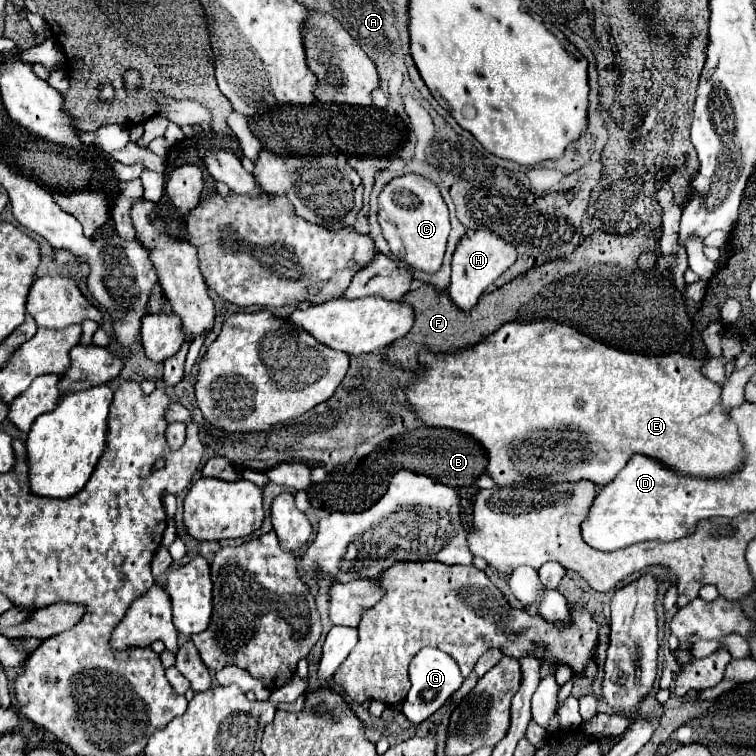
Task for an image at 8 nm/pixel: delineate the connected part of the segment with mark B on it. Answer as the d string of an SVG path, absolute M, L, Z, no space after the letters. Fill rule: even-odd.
M418 427L406 431L404 435L388 439L384 445L380 445L378 451L370 453L360 461L348 461L336 465L320 485L308 491L308 497L312 507L322 507L330 511L364 511L370 509L384 495L384 491L388 489L388 481L396 471L410 469L434 477L450 487L456 487L462 499L462 513L470 515L474 507L474 497L480 491L474 483L482 473L486 473L486 465L488 465L488 455L484 447L470 435L452 429Z

